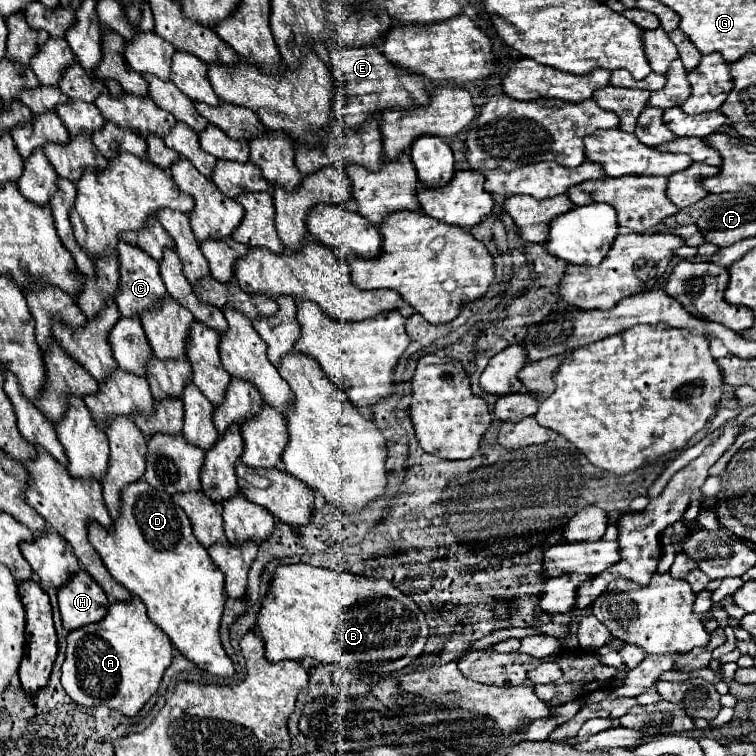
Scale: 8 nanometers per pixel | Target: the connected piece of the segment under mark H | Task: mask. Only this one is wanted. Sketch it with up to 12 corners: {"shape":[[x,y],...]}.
{"shape":[[86,571],[58,587],[64,627],[100,621],[108,599]]}

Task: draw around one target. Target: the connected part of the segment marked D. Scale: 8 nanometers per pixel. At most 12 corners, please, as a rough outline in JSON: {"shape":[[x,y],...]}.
{"shape":[[130,483],[88,539],[184,657],[218,677],[224,575],[166,491]]}

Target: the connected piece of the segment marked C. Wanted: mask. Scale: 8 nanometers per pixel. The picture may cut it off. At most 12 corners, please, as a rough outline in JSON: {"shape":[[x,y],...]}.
{"shape":[[120,241],[124,317],[154,309],[166,295],[160,267]]}

